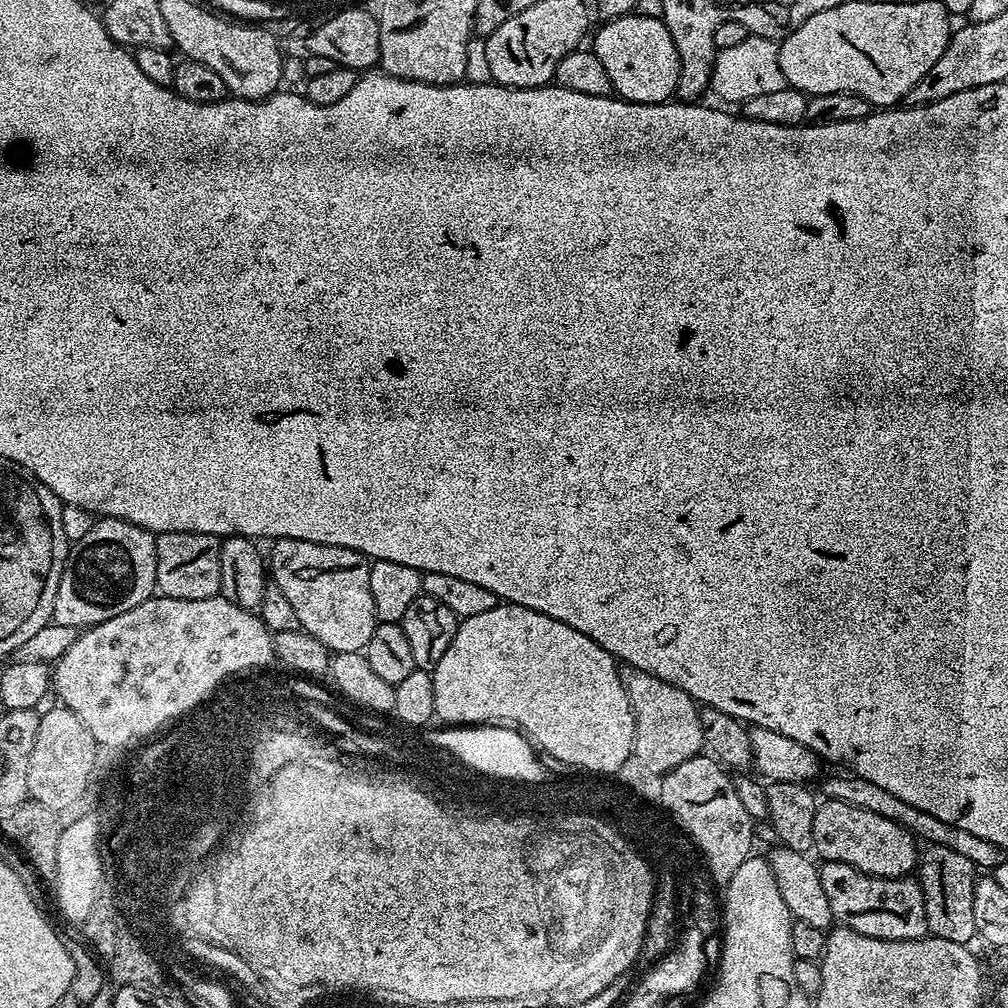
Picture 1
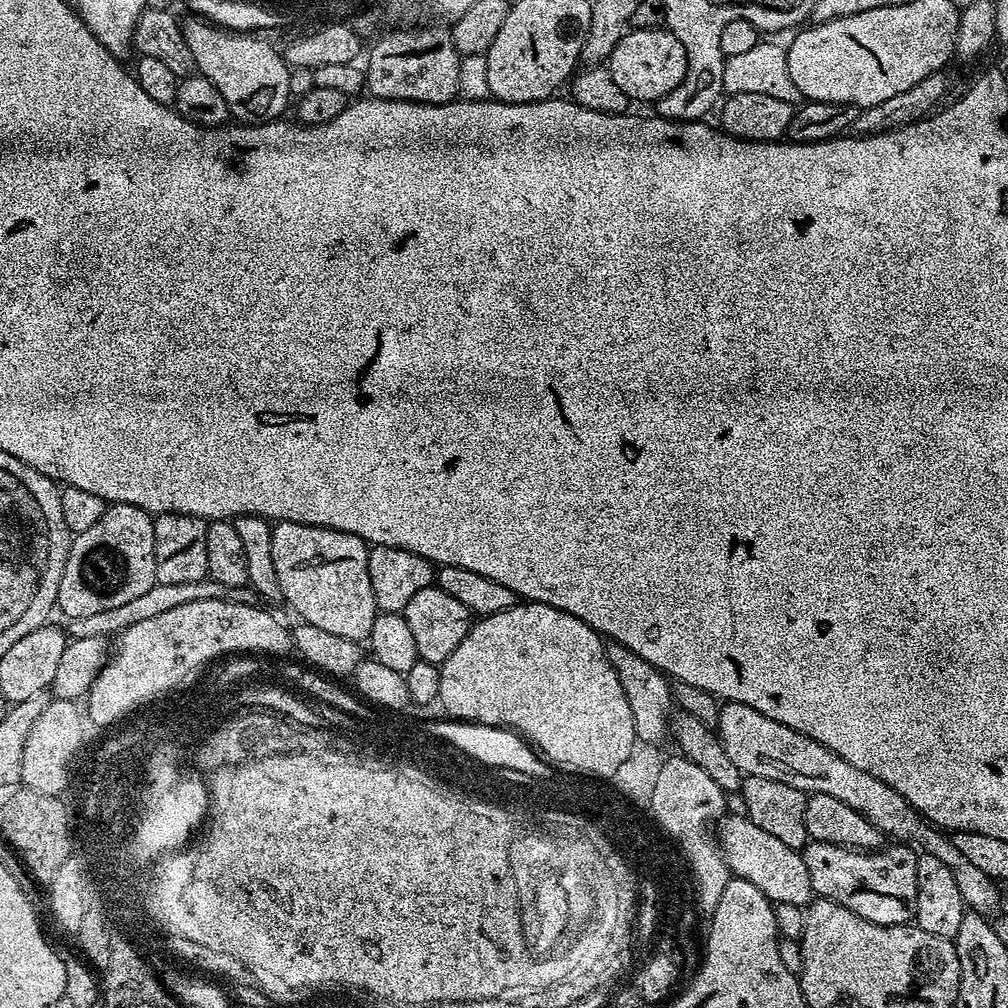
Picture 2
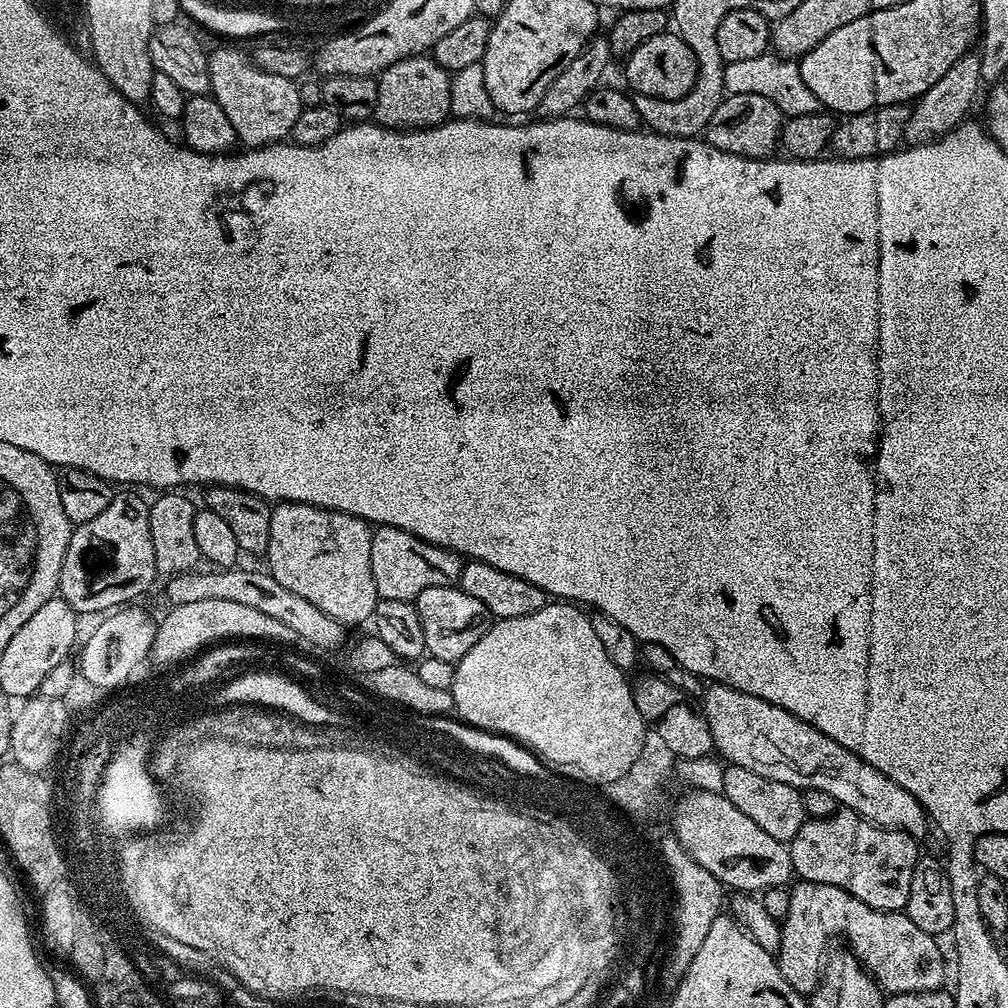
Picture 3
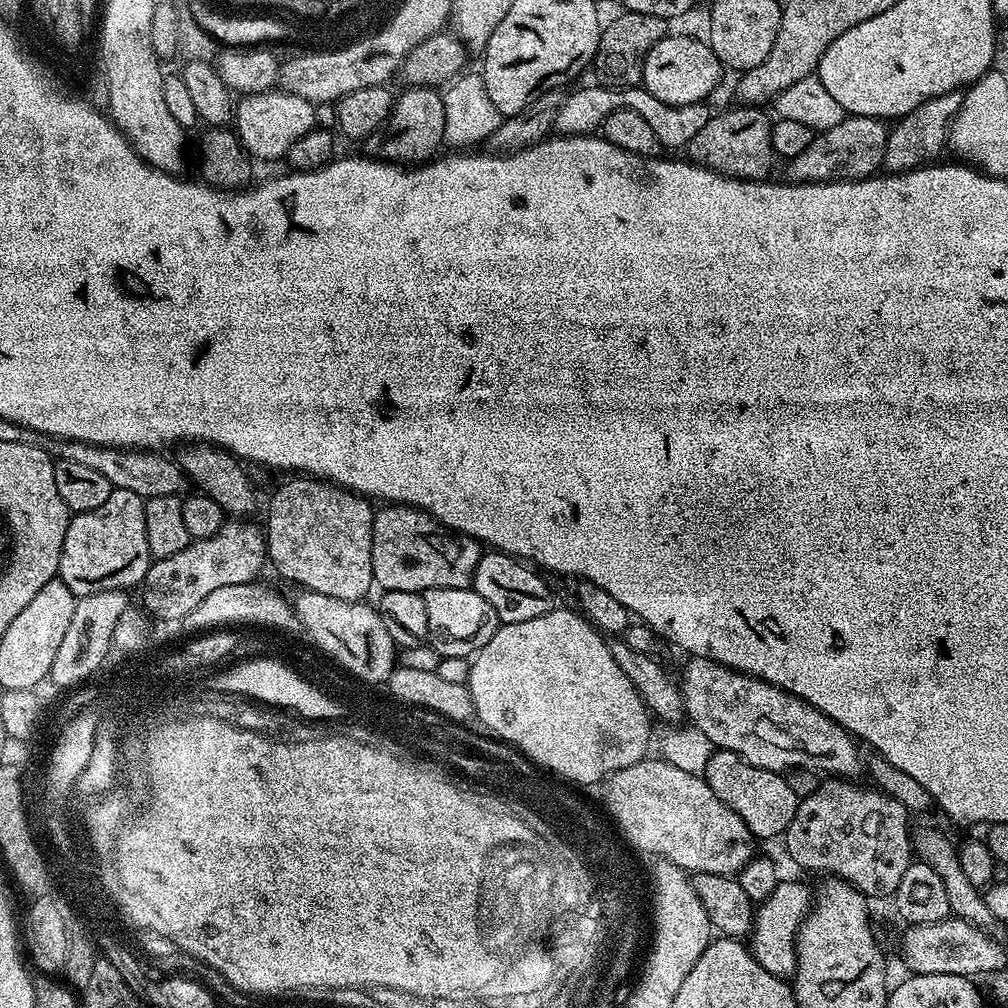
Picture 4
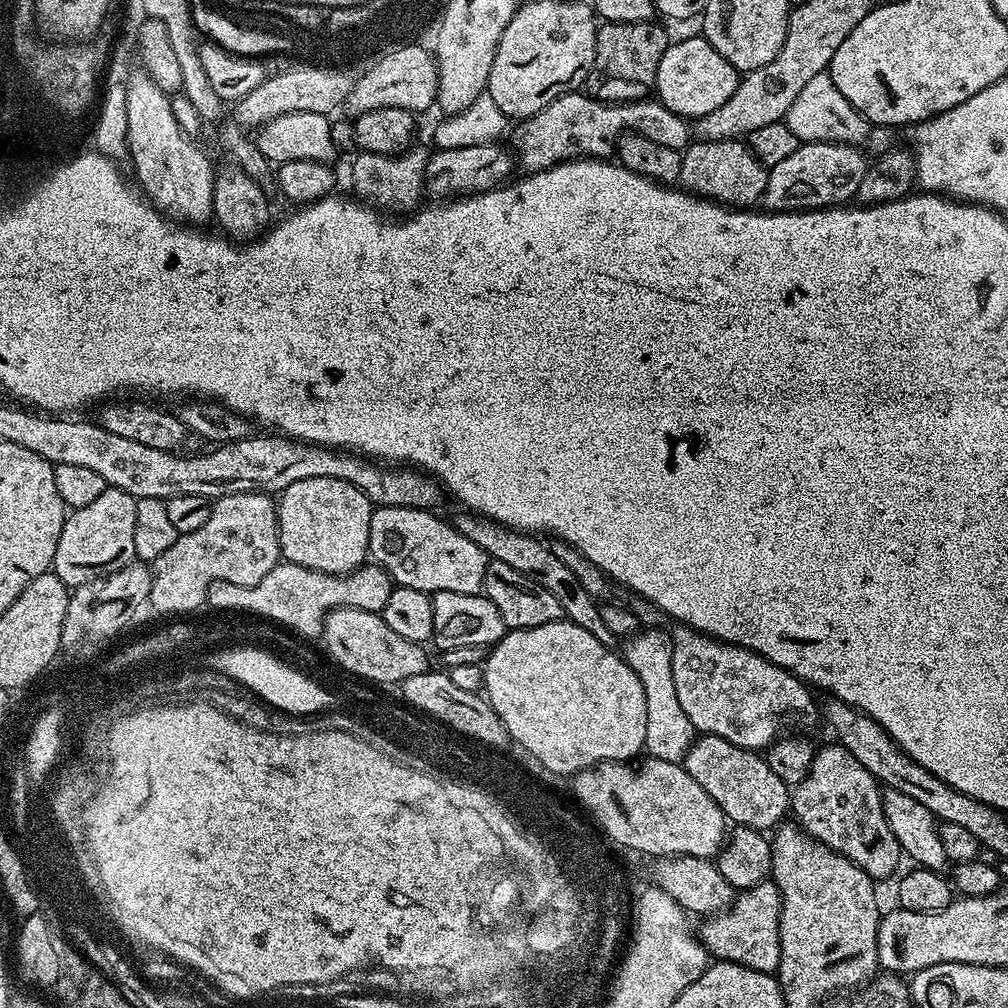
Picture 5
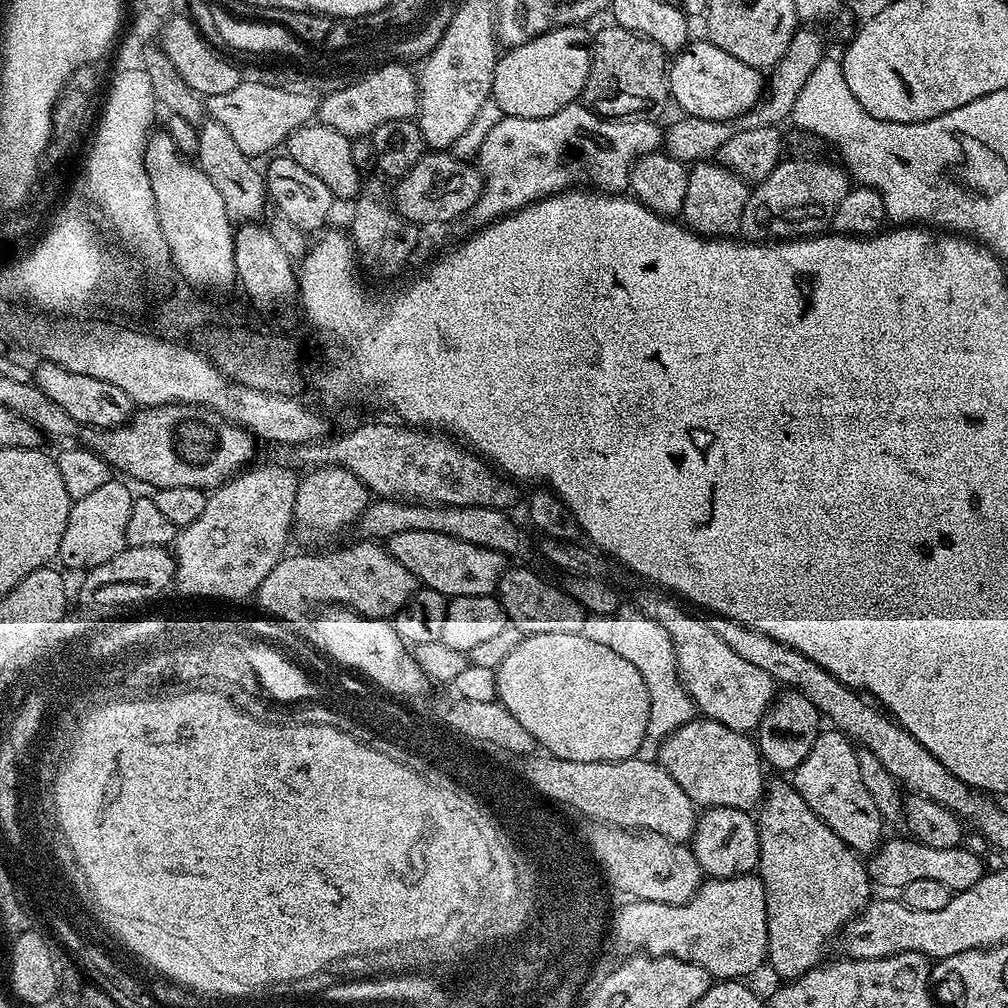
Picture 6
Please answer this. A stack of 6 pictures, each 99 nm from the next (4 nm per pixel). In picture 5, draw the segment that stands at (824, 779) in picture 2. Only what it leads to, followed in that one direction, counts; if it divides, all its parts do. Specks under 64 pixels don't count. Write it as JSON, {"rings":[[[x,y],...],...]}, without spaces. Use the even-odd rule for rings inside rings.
{"rings":[[[676,624],[672,628],[674,690],[697,733],[726,738],[726,742],[734,742],[734,746],[767,750],[776,743],[783,728],[796,730],[799,724],[815,722],[813,689],[792,672],[772,664],[757,652],[749,652],[736,644],[723,644],[688,625]]]}

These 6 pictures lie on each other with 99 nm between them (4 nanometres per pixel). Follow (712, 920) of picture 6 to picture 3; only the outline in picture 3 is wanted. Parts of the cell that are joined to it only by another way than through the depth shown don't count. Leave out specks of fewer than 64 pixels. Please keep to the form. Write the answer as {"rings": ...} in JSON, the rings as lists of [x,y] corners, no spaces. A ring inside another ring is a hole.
{"rings":[[[809,880],[793,883],[788,897],[788,915],[780,925],[778,963],[790,986],[794,986],[800,996],[811,996],[819,984],[829,951],[828,943],[835,936],[848,940],[847,947],[885,993],[934,992],[945,987],[944,956],[936,945],[939,944],[937,937],[926,934],[926,930],[918,930],[918,926],[910,922],[907,912],[878,910],[874,906],[866,906],[866,902],[858,902],[854,894],[838,886]]]}

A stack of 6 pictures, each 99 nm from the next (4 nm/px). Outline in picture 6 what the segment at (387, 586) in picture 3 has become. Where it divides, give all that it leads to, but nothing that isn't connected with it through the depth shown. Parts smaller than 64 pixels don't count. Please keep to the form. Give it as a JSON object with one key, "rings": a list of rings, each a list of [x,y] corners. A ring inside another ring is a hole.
{"rings":[[[410,530],[395,532],[387,537],[388,553],[410,574],[414,574],[423,587],[433,588],[449,598],[454,596],[490,596],[500,581],[506,567],[506,557],[502,552],[462,542],[446,534],[434,534],[430,530]]]}

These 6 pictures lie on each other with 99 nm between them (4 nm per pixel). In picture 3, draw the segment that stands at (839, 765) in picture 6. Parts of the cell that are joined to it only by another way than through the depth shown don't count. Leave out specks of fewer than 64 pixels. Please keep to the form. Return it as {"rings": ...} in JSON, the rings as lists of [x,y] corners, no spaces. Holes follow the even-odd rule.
{"rings":[[[840,808],[830,816],[805,819],[798,834],[787,841],[786,847],[792,859],[792,871],[800,880],[838,886],[854,894],[858,902],[866,902],[866,906],[899,912],[906,906],[906,898],[910,898],[910,878],[914,878],[914,866],[922,855],[922,849],[916,844],[919,844],[917,837],[897,828],[883,828],[881,824],[862,819],[848,808]]]}

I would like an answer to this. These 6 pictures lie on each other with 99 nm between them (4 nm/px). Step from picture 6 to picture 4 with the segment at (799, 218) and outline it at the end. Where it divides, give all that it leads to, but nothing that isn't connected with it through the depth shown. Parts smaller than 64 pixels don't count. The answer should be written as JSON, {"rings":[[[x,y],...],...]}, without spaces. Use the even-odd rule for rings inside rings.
{"rings":[[[845,115],[838,126],[815,133],[810,146],[787,161],[787,179],[793,184],[819,184],[821,180],[867,180],[884,168],[889,131],[889,125],[876,116]]]}

